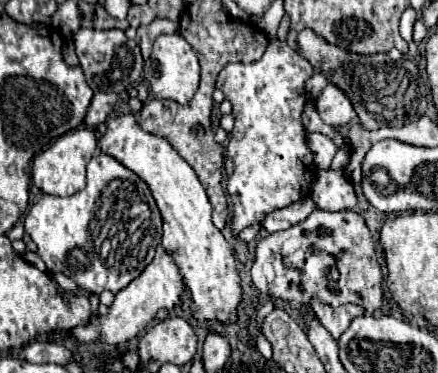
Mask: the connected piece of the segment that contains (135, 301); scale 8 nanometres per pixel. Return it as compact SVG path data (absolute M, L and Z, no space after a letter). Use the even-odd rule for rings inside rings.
M158 246L154 260L146 266L142 276L132 280L122 292L116 294L116 300L110 306L108 316L100 316L98 320L90 318L90 324L86 328L82 328L82 326L74 328L72 336L82 344L90 344L90 342L106 342L112 346L126 344L154 320L154 316L160 308L174 310L174 308L182 306L184 296L186 296L186 286L184 286L180 268L176 266L176 262L168 250Z

